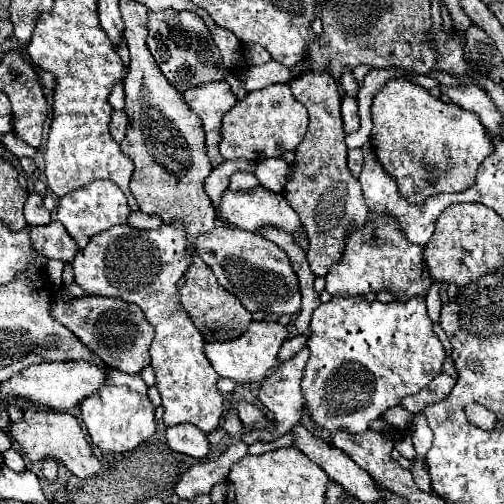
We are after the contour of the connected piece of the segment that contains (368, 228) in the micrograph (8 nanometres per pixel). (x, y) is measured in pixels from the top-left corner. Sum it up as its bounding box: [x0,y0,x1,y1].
[326,214,432,300]

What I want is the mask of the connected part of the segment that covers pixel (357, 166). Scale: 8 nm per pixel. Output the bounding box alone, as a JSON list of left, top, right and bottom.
[348,150,364,178]

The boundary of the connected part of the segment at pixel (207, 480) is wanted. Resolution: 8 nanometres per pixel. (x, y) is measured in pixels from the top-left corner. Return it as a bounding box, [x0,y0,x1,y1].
[174,441,249,500]

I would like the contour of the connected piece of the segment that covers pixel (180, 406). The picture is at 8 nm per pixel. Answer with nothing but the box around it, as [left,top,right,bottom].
[74,222,224,434]

